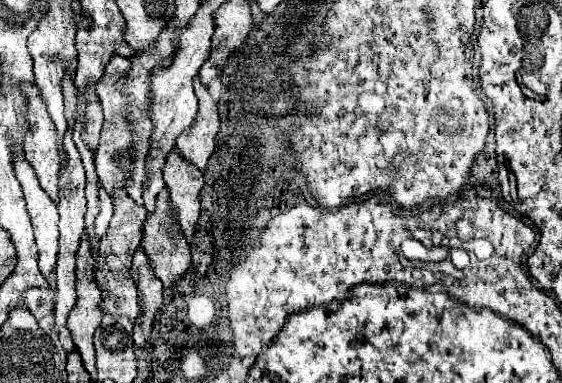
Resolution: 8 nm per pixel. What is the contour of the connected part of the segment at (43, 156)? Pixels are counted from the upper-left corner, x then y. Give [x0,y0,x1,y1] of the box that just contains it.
[21,84,61,202]

